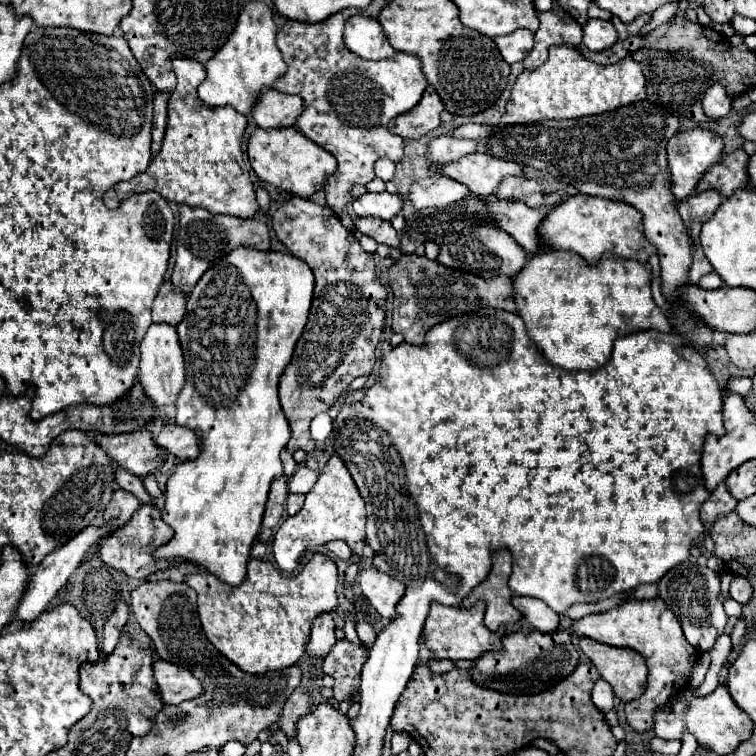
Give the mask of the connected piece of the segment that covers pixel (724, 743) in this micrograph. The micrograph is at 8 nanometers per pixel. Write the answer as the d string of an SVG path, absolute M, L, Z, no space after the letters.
M693 687L685 689L681 697L673 701L673 709L665 707L657 711L655 715L655 735L661 739L681 739L681 731L689 729L697 741L705 747L711 747L717 755L729 755L733 753L743 741L747 741L755 729L755 723L737 707L737 703L731 699L729 691L725 687L717 687L707 697L695 697Z

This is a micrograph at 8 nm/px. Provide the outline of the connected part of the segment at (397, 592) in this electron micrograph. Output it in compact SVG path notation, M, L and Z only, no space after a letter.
M363 569L359 573L359 585L363 589L365 599L375 609L375 613L383 619L395 619L397 617L397 603L405 595L405 585L401 581L391 579L389 575L377 571L377 569Z

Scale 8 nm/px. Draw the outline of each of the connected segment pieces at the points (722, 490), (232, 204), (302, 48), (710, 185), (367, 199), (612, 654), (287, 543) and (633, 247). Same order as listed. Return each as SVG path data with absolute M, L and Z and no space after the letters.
M721 483L721 485L717 487L717 491L711 493L711 497L709 497L709 499L703 503L703 507L701 507L701 521L703 521L703 525L705 525L705 533L711 531L713 523L717 521L719 515L727 515L727 513L735 511L735 507L737 507L737 501L735 501L733 495L727 491L725 483Z
M173 59L173 71L177 75L177 87L169 97L167 131L161 151L153 157L145 173L131 181L117 183L105 193L107 207L117 207L119 197L127 197L129 193L155 191L173 203L203 207L211 213L227 213L241 219L253 217L259 209L255 191L249 177L243 175L239 163L235 161L235 157L241 157L241 139L247 119L233 107L227 109L227 113L219 113L203 101L197 103L197 87L205 79L201 63L191 59Z
M335 13L321 23L285 21L285 25L277 31L277 47L283 55L283 61L287 63L287 73L273 85L275 91L299 95L303 99L303 113L297 119L297 129L337 159L337 171L329 175L323 185L327 207L331 207L335 215L341 215L345 211L347 203L351 201L351 189L355 185L367 185L375 179L373 165L377 159L389 157L391 161L399 161L403 157L403 139L391 135L387 131L387 123L395 115L401 115L403 111L415 107L427 87L427 79L421 71L421 61L417 55L397 53L395 57L383 61L363 61L355 53L345 49L343 27L343 13Z
M743 149L723 155L721 163L707 171L707 175L699 181L699 187L695 191L701 193L707 189L715 189L723 197L731 197L733 191L747 187L747 159L749 155Z
M365 193L363 197L353 201L353 211L359 217L379 217L379 219L393 219L403 209L401 197L395 193Z
M587 637L579 641L579 649L597 667L601 677L613 687L615 697L623 703L643 695L647 685L647 665L639 653L601 645Z
M333 455L331 461L323 467L321 477L311 489L311 493L307 493L303 509L297 515L283 521L281 527L277 529L275 539L273 539L275 561L281 571L295 573L307 551L313 551L313 547L321 547L335 539L343 539L357 557L371 559L373 551L365 541L365 523L367 519L365 519L363 497L359 495L359 489L355 481L351 479L343 461L337 455Z
M575 195L559 205L555 205L539 225L539 239L549 249L565 249L575 251L587 263L597 263L603 253L611 251L619 257L647 261L657 249L643 235L641 213L623 201L611 201L603 197L591 195Z

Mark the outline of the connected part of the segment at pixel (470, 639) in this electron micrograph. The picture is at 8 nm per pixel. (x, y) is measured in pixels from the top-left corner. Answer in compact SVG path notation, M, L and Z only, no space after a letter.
M431 603L429 615L425 619L423 637L425 645L431 649L435 659L479 659L487 651L499 651L501 639L505 631L489 631L483 623L483 611L477 609L459 609L459 607L445 607L441 603Z

